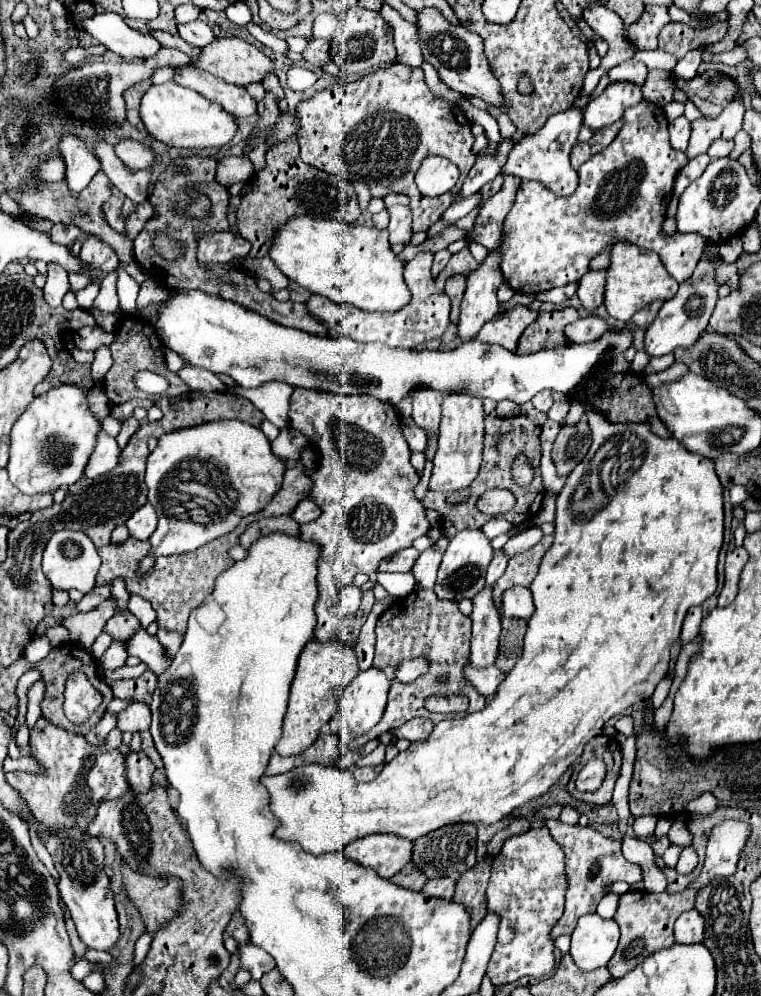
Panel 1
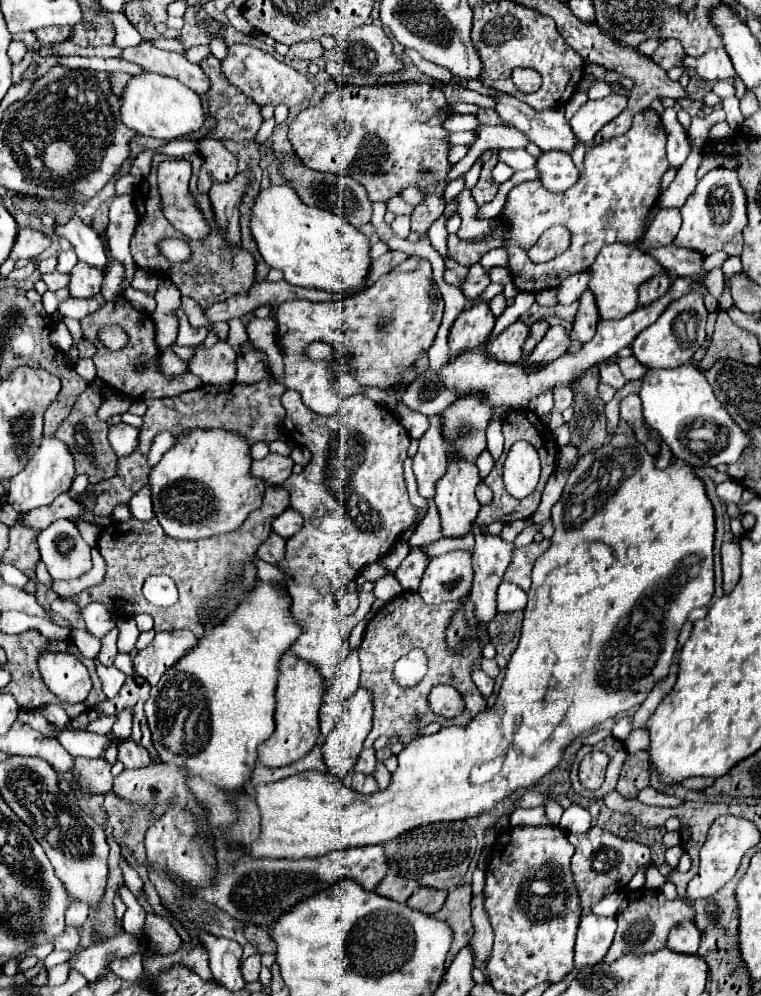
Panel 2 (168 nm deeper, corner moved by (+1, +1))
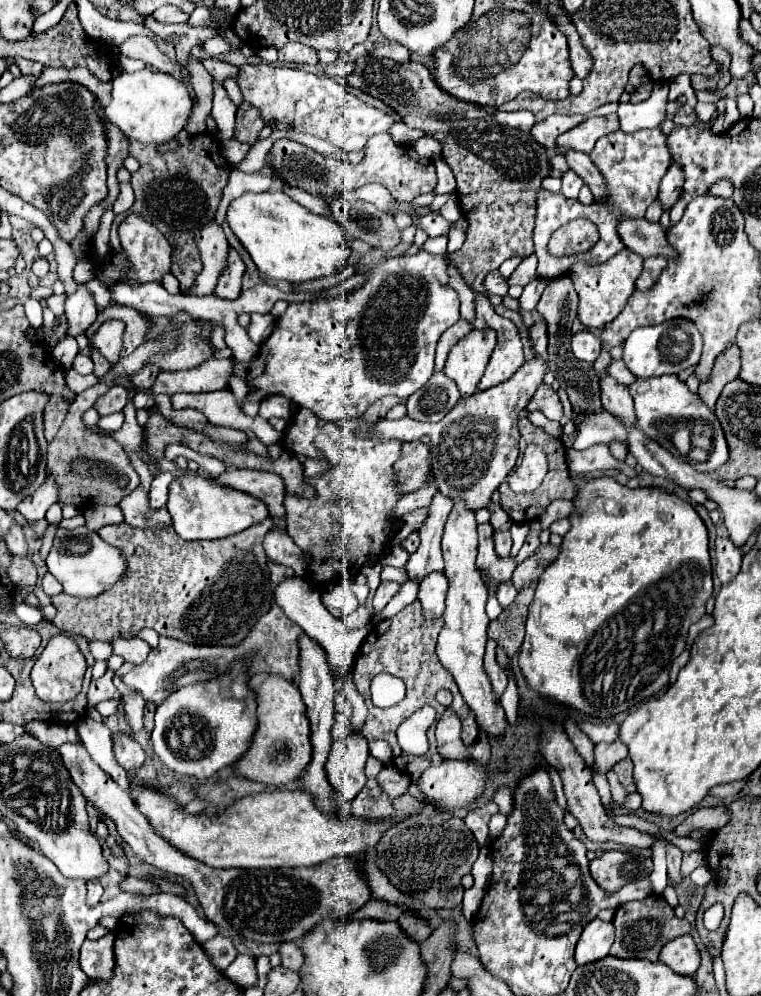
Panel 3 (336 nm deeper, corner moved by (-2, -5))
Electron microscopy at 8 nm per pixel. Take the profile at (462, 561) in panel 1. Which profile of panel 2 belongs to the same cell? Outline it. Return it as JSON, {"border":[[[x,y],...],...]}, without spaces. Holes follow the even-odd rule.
{"border":[[[455,550],[433,558],[421,578],[419,596],[427,604],[461,600],[471,590],[471,552]]]}

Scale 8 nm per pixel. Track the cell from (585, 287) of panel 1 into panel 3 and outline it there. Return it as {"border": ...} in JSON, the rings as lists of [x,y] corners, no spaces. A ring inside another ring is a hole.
{"border":[[[588,328],[572,334],[572,352],[578,360],[584,360],[588,364],[594,364],[602,348],[602,342],[596,334],[592,334]]]}

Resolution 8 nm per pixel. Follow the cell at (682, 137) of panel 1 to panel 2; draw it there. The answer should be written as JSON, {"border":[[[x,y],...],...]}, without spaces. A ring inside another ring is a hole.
{"border":[[[667,108],[667,110],[661,114],[661,120],[663,120],[665,132],[667,132],[667,160],[669,160],[669,166],[681,168],[683,162],[687,160],[689,152],[691,152],[689,140],[687,140],[687,132],[685,132],[685,128],[677,122],[677,112],[675,112],[675,108]]]}

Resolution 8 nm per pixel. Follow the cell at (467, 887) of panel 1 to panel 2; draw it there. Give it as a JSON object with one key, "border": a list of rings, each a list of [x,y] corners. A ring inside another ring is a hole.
{"border":[[[457,886],[453,892],[449,892],[443,908],[435,914],[435,918],[449,922],[451,930],[453,930],[453,944],[451,950],[447,952],[447,962],[445,968],[449,968],[449,964],[453,962],[455,954],[465,948],[473,936],[473,924],[471,924],[471,886]]]}

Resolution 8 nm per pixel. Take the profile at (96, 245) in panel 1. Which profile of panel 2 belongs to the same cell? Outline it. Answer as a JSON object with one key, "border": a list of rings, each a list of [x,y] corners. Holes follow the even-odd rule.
{"border":[[[77,262],[77,266],[71,270],[69,280],[69,294],[73,298],[93,298],[103,282],[103,272],[95,270],[93,266],[85,262]]]}

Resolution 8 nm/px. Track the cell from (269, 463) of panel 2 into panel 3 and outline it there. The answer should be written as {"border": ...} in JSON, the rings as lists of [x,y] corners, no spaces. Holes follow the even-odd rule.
{"border":[[[230,468],[222,476],[218,476],[218,482],[236,490],[242,490],[246,494],[252,494],[268,504],[270,514],[276,518],[274,528],[284,528],[284,494],[286,486],[282,476],[266,470],[248,470],[248,468]]]}

